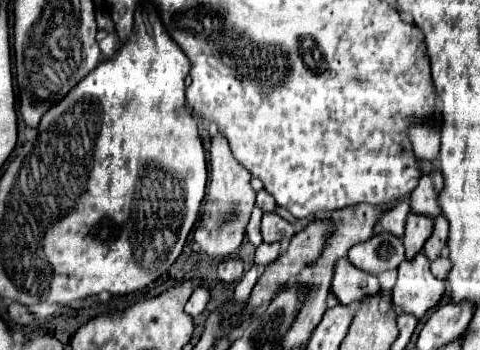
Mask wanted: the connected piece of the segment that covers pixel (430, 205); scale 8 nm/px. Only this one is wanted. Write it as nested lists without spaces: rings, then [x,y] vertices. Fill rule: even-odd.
[[[437,169],[431,173],[423,173],[419,177],[415,191],[411,191],[411,197],[409,197],[411,199],[411,213],[437,217],[441,213],[441,209],[439,209],[435,197],[441,187],[443,187],[443,177]]]

